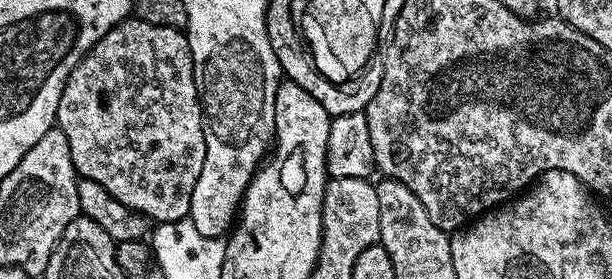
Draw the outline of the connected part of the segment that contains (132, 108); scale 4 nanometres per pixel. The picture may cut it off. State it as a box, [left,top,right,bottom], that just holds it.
[56,18,206,222]

